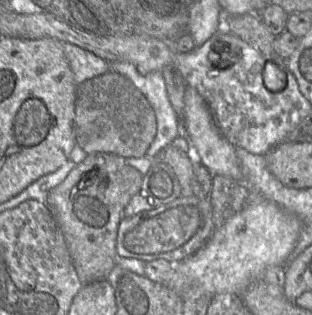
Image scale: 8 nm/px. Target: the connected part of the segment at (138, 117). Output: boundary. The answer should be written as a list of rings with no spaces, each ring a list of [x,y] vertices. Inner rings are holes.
[[[110,69],[77,85],[75,141],[87,154],[112,153],[123,158],[145,156],[157,131],[155,112],[127,77]]]

